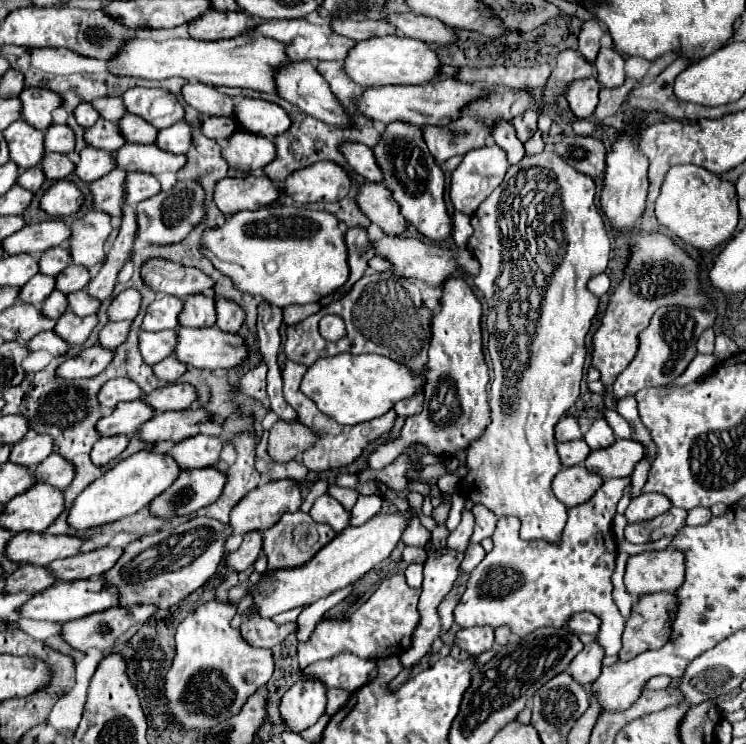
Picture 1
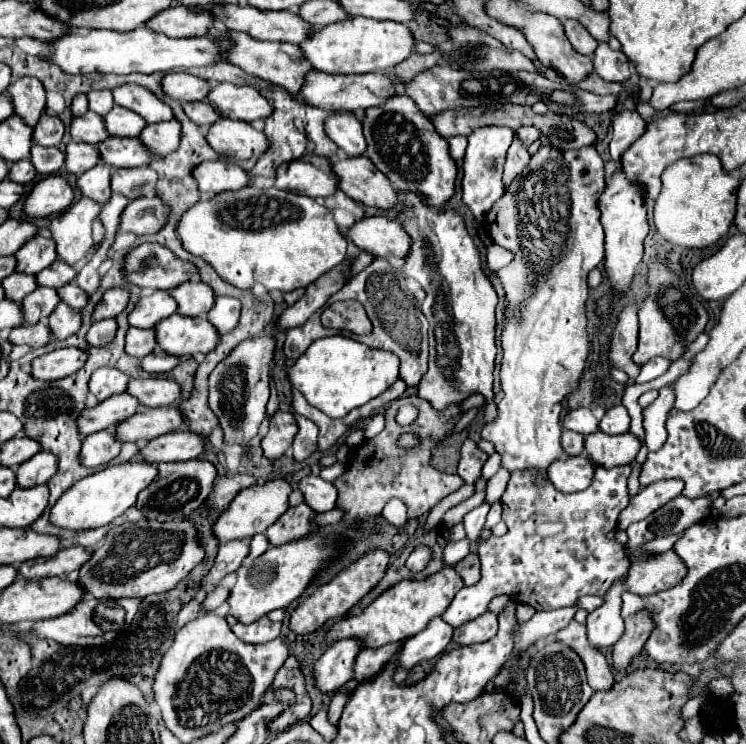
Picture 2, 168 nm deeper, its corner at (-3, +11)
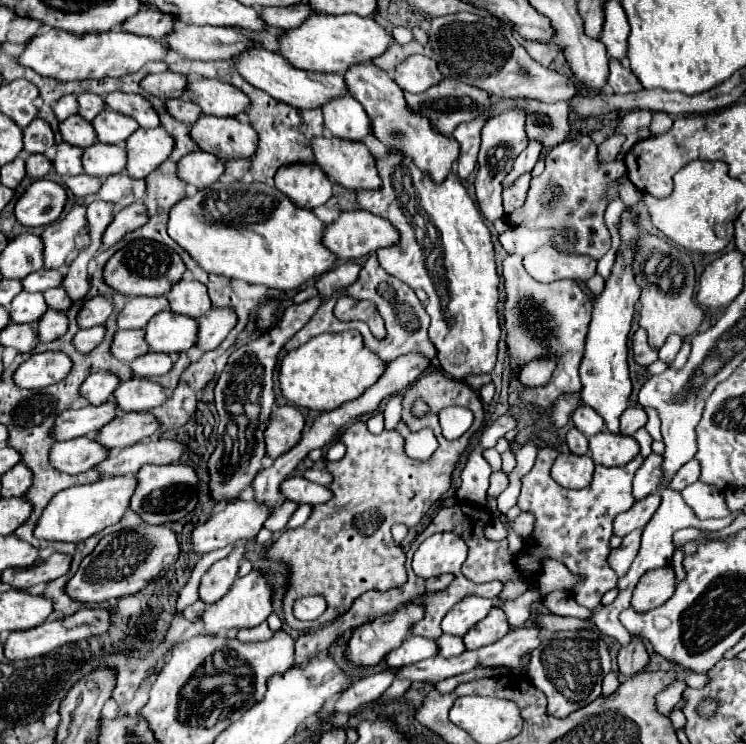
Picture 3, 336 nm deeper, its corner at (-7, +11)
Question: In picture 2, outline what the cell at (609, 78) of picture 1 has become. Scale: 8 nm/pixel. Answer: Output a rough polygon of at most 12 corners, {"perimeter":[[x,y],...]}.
{"perimeter":[[598,44],[594,70],[606,82],[624,84],[630,68],[622,52]]}

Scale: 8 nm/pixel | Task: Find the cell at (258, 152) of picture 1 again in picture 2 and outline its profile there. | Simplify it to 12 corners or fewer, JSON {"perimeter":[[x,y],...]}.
{"perimeter":[[220,118],[206,140],[220,158],[258,158],[268,148],[250,122]]}

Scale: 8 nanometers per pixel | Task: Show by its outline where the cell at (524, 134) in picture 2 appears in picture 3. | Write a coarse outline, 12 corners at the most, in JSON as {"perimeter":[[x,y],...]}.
{"perimeter":[[530,140],[526,150],[516,158],[504,186],[516,180],[522,172],[532,170],[542,144]]}

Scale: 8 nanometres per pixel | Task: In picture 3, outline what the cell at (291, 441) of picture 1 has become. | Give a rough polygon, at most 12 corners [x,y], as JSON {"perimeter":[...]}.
{"perimeter":[[298,408],[274,410],[264,432],[266,454],[278,458],[300,440]]}

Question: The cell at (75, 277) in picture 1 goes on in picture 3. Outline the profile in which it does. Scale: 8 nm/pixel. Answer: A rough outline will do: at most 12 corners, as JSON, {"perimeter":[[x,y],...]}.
{"perimeter":[[40,268],[22,280],[24,290],[44,292],[62,284],[58,270]]}

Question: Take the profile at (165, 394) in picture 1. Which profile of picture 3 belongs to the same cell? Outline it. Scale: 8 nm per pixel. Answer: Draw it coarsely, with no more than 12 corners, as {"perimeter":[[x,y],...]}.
{"perimeter":[[148,378],[126,380],[114,392],[118,412],[162,406],[166,390]]}

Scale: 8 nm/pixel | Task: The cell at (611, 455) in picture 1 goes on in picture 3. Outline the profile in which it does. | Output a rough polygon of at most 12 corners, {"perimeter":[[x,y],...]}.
{"perimeter":[[600,432],[590,440],[590,458],[622,466],[638,456],[632,436]]}

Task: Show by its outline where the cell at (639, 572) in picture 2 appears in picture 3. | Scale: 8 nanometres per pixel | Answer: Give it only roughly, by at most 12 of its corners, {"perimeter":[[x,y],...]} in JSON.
{"perimeter":[[650,570],[634,588],[636,612],[658,608],[674,594],[676,572]]}

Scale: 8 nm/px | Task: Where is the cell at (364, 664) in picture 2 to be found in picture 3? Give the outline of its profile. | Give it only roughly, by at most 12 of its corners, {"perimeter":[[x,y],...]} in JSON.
{"perimeter":[[408,636],[384,656],[388,668],[408,666],[436,656],[438,646],[422,636]]}

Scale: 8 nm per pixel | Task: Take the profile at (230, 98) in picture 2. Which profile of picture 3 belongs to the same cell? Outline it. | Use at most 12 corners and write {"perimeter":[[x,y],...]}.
{"perimeter":[[220,80],[190,82],[186,98],[204,114],[238,116],[246,96]]}

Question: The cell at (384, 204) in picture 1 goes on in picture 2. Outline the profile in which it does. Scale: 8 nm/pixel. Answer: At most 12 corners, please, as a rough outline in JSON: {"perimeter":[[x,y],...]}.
{"perimeter":[[368,156],[336,160],[338,190],[392,208],[396,190]]}

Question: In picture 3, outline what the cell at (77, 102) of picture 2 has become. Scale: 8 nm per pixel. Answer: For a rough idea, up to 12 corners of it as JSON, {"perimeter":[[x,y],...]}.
{"perimeter":[[62,96],[54,106],[58,120],[78,114],[78,98]]}

